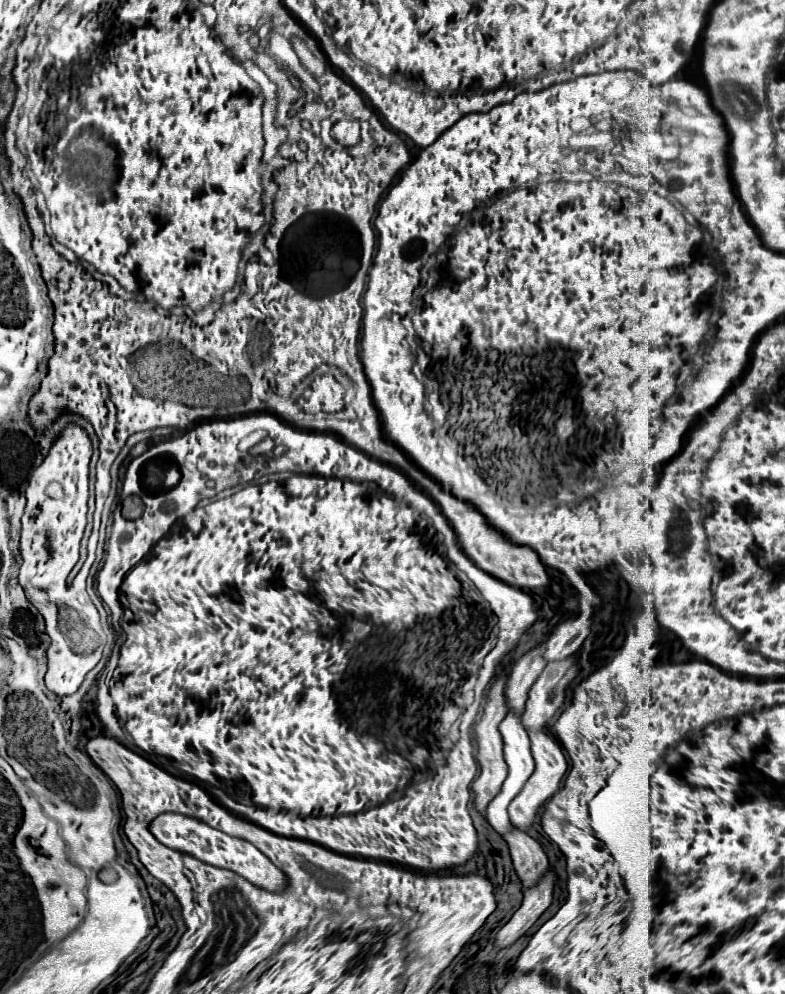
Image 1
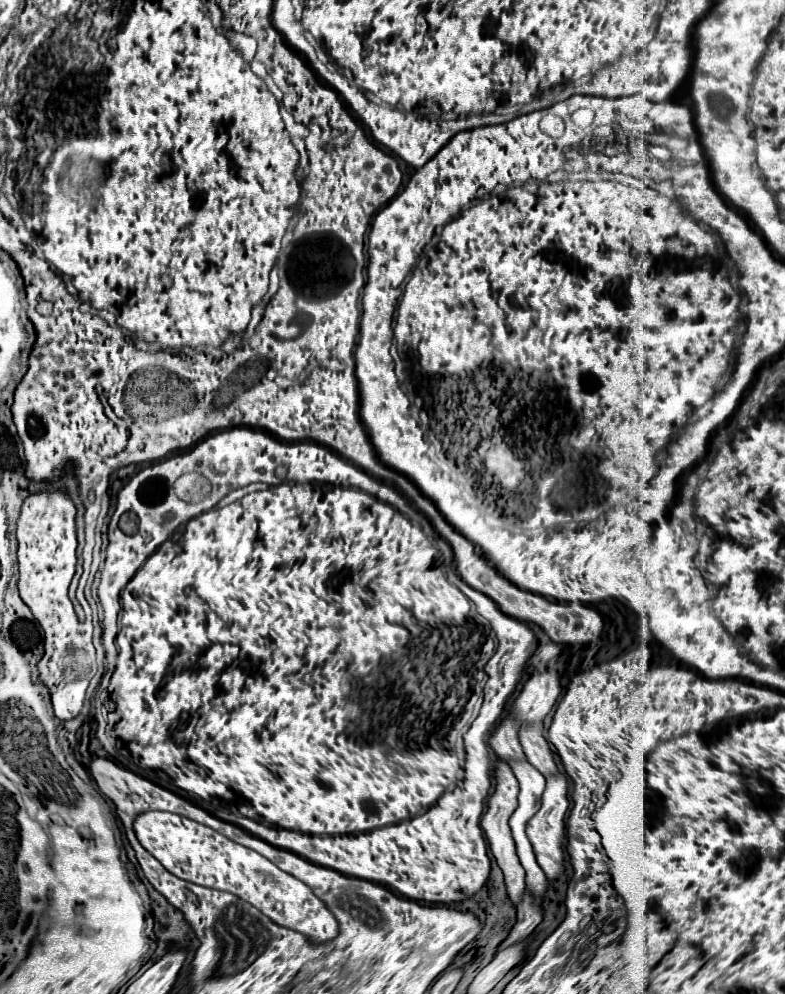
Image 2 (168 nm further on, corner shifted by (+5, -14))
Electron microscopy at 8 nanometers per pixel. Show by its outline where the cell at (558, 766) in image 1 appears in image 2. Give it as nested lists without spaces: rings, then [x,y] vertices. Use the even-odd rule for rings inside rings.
[[[562,773],[546,775],[546,789],[542,793],[540,809],[526,823],[526,837],[534,849],[538,865],[544,869],[548,879],[556,879],[562,873],[564,861],[564,815],[568,811],[568,783]]]

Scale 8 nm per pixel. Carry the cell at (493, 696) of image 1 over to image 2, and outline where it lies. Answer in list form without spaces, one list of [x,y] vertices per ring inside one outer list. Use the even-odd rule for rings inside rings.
[[[502,759],[496,761],[496,767],[494,767],[494,793],[486,799],[486,809],[484,809],[484,815],[480,817],[480,827],[484,831],[484,837],[490,845],[490,851],[492,855],[496,857],[496,863],[498,867],[502,869],[504,873],[504,879],[506,879],[506,887],[508,887],[508,897],[512,899],[512,903],[518,903],[518,895],[522,895],[526,883],[524,883],[524,869],[516,857],[516,851],[514,851],[514,841],[512,841],[512,835],[510,835],[510,827],[508,827],[508,817],[510,817],[510,811],[514,811],[516,807],[516,795],[518,795],[518,781],[514,779],[514,773],[510,771],[510,765],[504,763]]]

